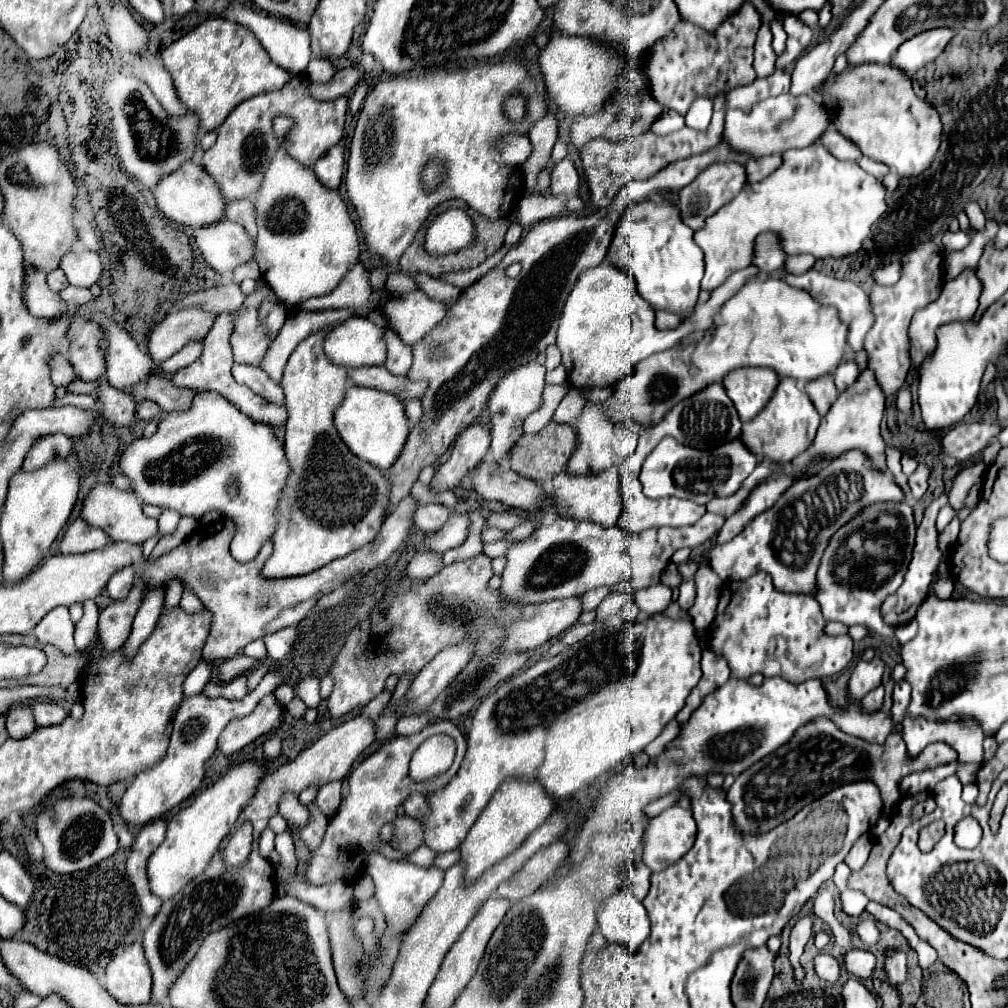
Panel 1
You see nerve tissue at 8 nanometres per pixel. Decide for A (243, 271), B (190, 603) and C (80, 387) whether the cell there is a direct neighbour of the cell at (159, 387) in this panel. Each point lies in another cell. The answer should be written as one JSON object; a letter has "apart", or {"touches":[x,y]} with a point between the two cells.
{"A":"apart","B":"apart","C":"apart"}

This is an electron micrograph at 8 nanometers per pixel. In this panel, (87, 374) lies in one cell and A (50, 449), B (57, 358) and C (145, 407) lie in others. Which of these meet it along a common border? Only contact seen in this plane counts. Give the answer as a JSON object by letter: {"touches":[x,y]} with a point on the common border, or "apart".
{"A":"apart","B":{"touches":[71,367]},"C":"apart"}

